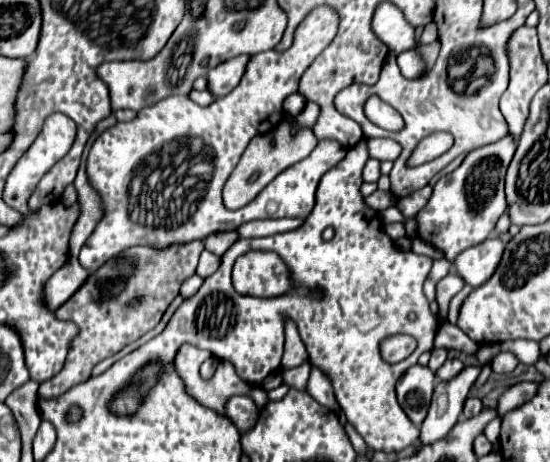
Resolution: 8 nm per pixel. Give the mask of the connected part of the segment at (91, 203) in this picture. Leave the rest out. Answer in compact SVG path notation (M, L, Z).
M109 115L105 121L99 121L95 125L95 131L91 133L81 157L81 163L73 182L75 189L77 189L77 203L79 203L79 219L75 221L75 227L71 231L69 241L69 253L70 256L77 257L79 255L79 249L83 247L85 239L91 235L91 231L95 229L97 221L101 219L103 211L101 211L101 201L97 197L97 193L91 189L91 185L87 185L86 174L86 161L91 149L91 145L97 139L97 137L115 123L115 117Z

